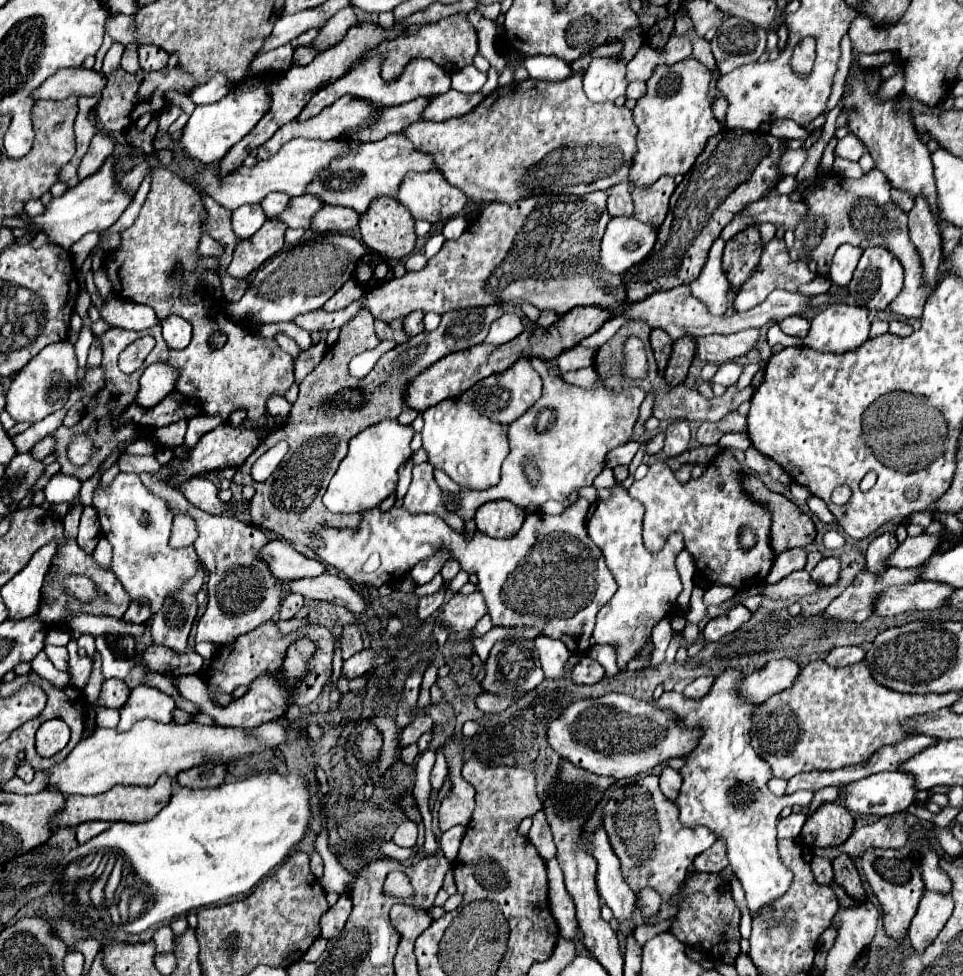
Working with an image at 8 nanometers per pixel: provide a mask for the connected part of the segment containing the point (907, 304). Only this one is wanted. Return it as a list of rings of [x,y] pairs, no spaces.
[[[877,168],[857,180],[843,178],[837,174],[829,174],[821,178],[813,188],[813,192],[809,194],[809,198],[805,198],[805,202],[811,208],[809,218],[825,220],[825,232],[821,234],[819,246],[809,250],[807,254],[811,260],[817,262],[817,274],[827,276],[831,258],[841,244],[853,244],[861,248],[867,248],[867,246],[889,248],[893,254],[897,254],[897,258],[905,268],[903,290],[891,302],[889,308],[905,318],[919,318],[927,298],[927,290],[923,288],[923,278],[921,278],[921,262],[919,262],[919,254],[915,252],[915,246],[909,242],[909,236],[907,236],[907,216],[891,202],[889,190],[891,190],[891,184]]]

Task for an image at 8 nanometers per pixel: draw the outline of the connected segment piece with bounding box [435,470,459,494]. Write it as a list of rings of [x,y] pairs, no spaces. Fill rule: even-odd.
[[[435,470],[435,480],[437,480],[437,484],[439,484],[439,488],[441,488],[443,492],[449,492],[449,494],[457,494],[457,492],[459,492],[459,486],[457,486],[445,472]]]

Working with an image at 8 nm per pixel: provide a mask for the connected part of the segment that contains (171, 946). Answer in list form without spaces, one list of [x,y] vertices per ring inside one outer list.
[[[169,926],[157,928],[157,932],[153,934],[153,942],[157,946],[157,954],[165,954],[165,952],[175,950],[175,934],[173,934],[173,930]]]

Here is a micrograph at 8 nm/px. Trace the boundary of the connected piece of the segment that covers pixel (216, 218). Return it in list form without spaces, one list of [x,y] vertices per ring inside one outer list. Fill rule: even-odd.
[[[203,196],[203,206],[209,214],[207,218],[207,230],[211,234],[211,238],[215,238],[217,242],[221,242],[224,247],[223,254],[218,257],[219,265],[222,268],[227,268],[233,257],[233,246],[237,242],[235,232],[231,230],[231,212],[227,208],[221,208],[211,196]]]

